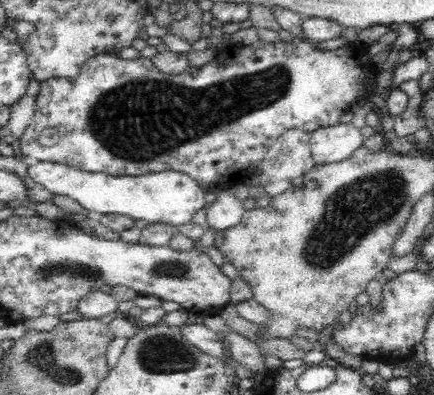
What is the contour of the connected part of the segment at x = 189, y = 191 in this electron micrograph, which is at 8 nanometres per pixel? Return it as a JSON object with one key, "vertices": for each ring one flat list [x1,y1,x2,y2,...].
{"vertices":[[42,162,29,166,27,174,53,195,69,196,91,214,120,214,134,220,180,226,192,222,198,210,204,208,206,189,184,171,156,171,142,175,108,175,102,171,78,170,57,162]]}

